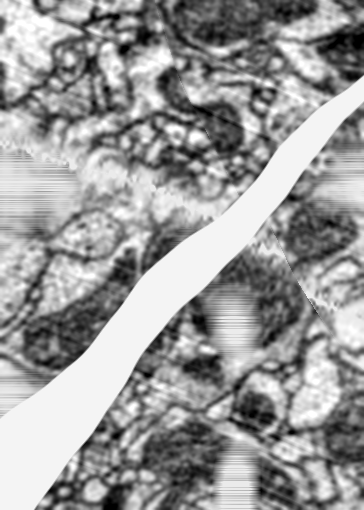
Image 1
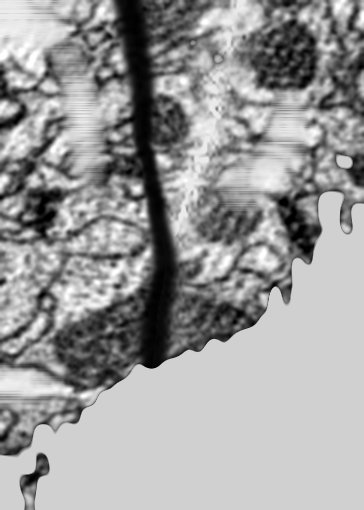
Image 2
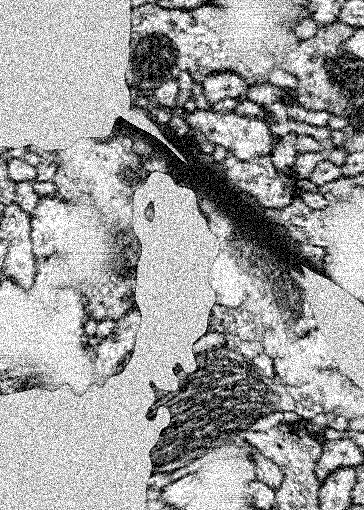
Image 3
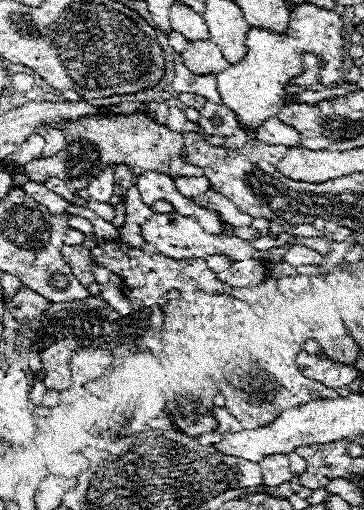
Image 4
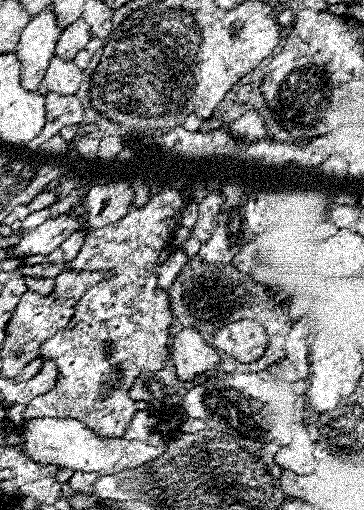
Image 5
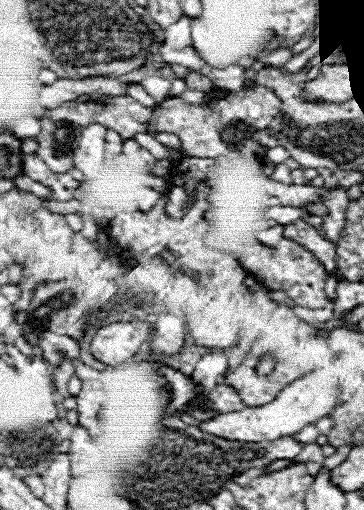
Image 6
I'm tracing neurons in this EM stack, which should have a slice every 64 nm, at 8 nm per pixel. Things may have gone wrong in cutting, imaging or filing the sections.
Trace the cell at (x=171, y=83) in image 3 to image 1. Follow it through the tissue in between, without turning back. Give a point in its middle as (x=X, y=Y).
(x=197, y=140)

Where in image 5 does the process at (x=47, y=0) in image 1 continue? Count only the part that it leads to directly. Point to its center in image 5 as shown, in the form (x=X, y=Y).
(x=36, y=45)

